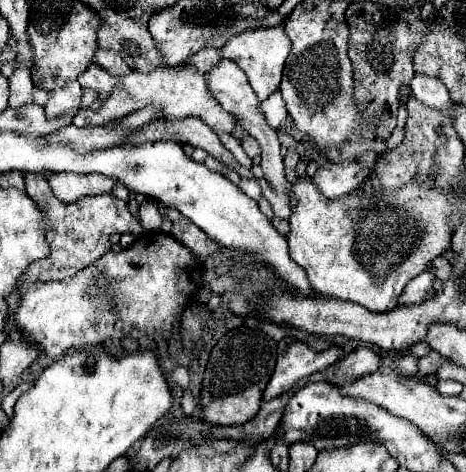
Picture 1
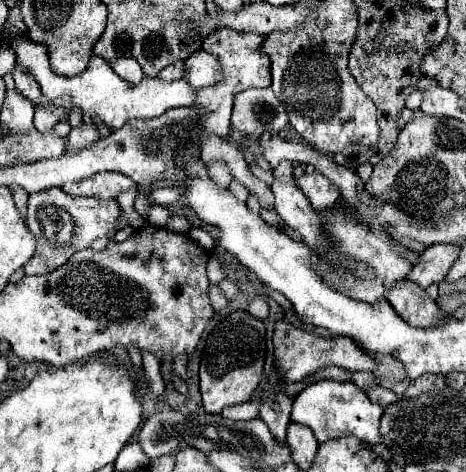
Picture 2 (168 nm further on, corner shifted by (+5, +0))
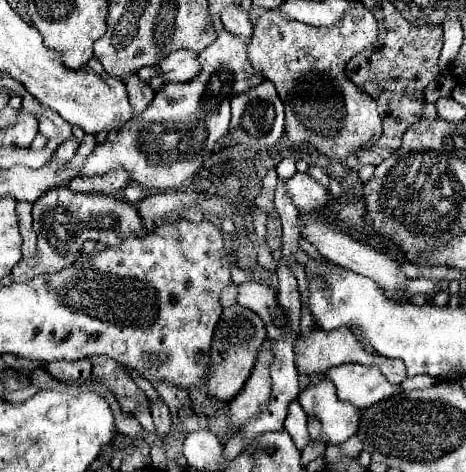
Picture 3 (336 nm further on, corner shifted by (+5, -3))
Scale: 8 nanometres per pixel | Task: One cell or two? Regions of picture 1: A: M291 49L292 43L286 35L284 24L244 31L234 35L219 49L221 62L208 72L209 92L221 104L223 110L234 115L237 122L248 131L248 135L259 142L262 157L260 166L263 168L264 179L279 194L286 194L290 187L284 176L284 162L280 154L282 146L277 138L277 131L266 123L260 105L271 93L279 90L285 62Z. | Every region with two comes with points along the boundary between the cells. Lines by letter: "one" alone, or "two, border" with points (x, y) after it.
A: two, border (222, 58), (228, 58), (240, 68), (254, 94), (262, 101)

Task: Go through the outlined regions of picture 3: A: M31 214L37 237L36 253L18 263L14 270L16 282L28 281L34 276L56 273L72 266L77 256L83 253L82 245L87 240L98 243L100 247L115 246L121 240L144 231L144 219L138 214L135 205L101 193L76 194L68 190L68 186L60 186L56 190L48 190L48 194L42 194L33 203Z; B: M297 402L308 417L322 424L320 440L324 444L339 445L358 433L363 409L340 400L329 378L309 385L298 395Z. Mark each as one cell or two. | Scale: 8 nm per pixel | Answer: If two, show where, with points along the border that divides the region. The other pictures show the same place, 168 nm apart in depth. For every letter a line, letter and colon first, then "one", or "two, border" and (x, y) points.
A: one
B: one

